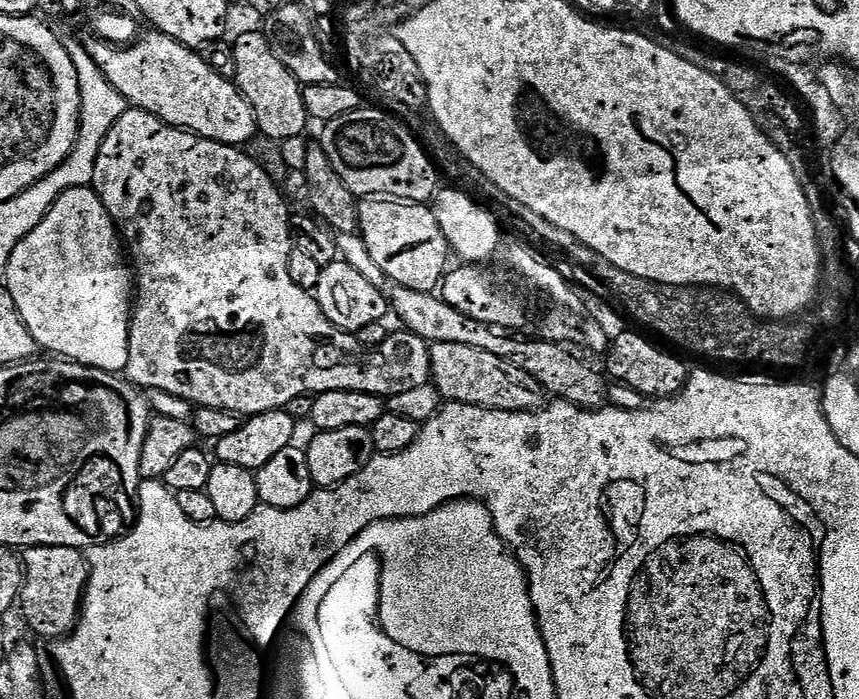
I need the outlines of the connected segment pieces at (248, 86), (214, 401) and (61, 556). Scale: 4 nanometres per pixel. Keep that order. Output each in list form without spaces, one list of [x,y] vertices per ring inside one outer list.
[[[244,32],[234,43],[237,70],[234,83],[250,102],[259,131],[269,140],[285,142],[300,136],[310,125],[305,89],[295,74],[280,60],[273,41],[260,32]]]
[[[129,107],[108,131],[108,137],[100,151],[98,191],[108,212],[112,213],[112,219],[116,221],[121,237],[126,241],[126,248],[134,265],[134,307],[130,326],[127,379],[141,390],[166,390],[166,394],[174,394],[178,398],[188,400],[193,406],[220,408],[244,418],[263,412],[284,410],[289,407],[291,400],[296,400],[299,396],[311,397],[313,394],[330,390],[354,390],[387,398],[394,394],[403,394],[406,390],[414,390],[414,386],[426,386],[430,383],[432,350],[427,340],[415,336],[413,332],[400,330],[397,336],[396,333],[389,335],[382,350],[369,350],[353,333],[343,332],[341,328],[331,324],[320,309],[315,295],[302,290],[296,285],[294,278],[290,278],[288,259],[294,247],[293,217],[288,216],[288,204],[279,192],[281,189],[278,184],[267,176],[266,170],[255,158],[244,152],[247,151],[230,144],[207,140],[194,132],[183,132],[181,128],[170,126],[141,108]]]
[[[38,546],[29,548],[23,553],[24,590],[22,604],[25,604],[24,616],[28,624],[40,636],[63,638],[76,626],[76,621],[82,611],[84,589],[88,587],[88,561],[85,553],[79,548],[66,546]]]

